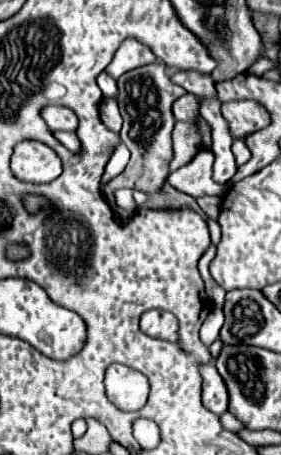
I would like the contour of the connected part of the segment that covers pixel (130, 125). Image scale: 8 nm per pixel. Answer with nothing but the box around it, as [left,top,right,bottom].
[101,62,185,200]

